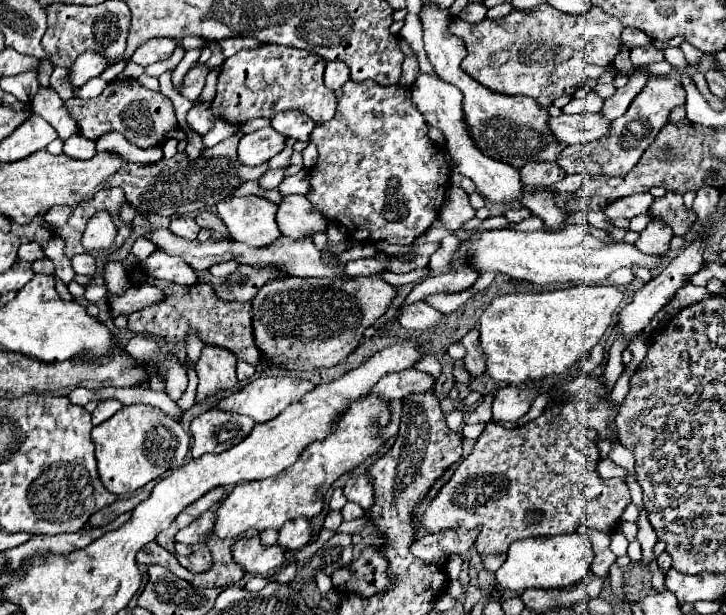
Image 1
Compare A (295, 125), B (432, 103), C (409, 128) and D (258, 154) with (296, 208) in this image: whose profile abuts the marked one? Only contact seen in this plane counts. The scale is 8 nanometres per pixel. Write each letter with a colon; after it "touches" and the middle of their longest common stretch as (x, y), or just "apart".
A: apart
B: apart
C: touches (316, 208)
D: apart

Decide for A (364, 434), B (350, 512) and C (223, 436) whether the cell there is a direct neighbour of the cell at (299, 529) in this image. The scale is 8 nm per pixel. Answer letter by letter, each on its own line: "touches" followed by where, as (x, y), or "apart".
A: touches (293, 518)
B: apart
C: apart

